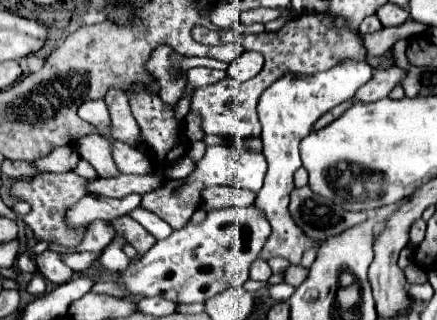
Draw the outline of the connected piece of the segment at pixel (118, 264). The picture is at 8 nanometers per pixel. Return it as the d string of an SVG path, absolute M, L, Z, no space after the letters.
M114 236L112 242L102 250L102 264L106 266L106 270L110 274L118 274L118 270L124 270L130 262L130 258L124 254L124 248L126 246L126 238L124 236Z

